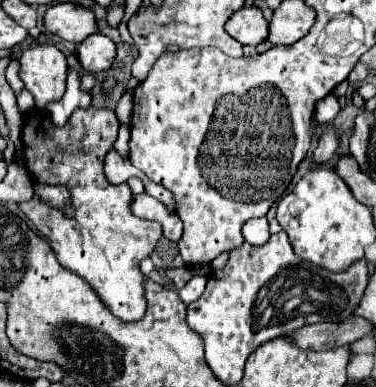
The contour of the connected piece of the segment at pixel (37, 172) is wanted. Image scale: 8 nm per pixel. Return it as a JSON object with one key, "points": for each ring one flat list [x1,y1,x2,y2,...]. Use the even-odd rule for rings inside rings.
{"points":[[94,106,74,110,70,120,64,126,56,126,50,122,48,112,44,110,28,110,24,114,24,126,22,126,22,146,24,146,24,166,34,176,38,184,52,184,52,186,66,186,72,196,72,216,66,216,64,210,50,208,44,200,34,196,28,202,20,202,20,210,32,220,32,224,38,228,42,236,48,238,52,250,56,252,58,262,84,278,96,294,102,298,102,302,110,308,114,316,120,320,132,322,140,320,146,312,146,298,144,298,144,274,140,272,140,260,150,256,156,242,162,238,162,228,156,222,142,220,130,212,130,200,132,190,128,184,110,184,104,176,104,156,114,148,114,142,118,138,120,122,114,116,114,112,106,106]]}

